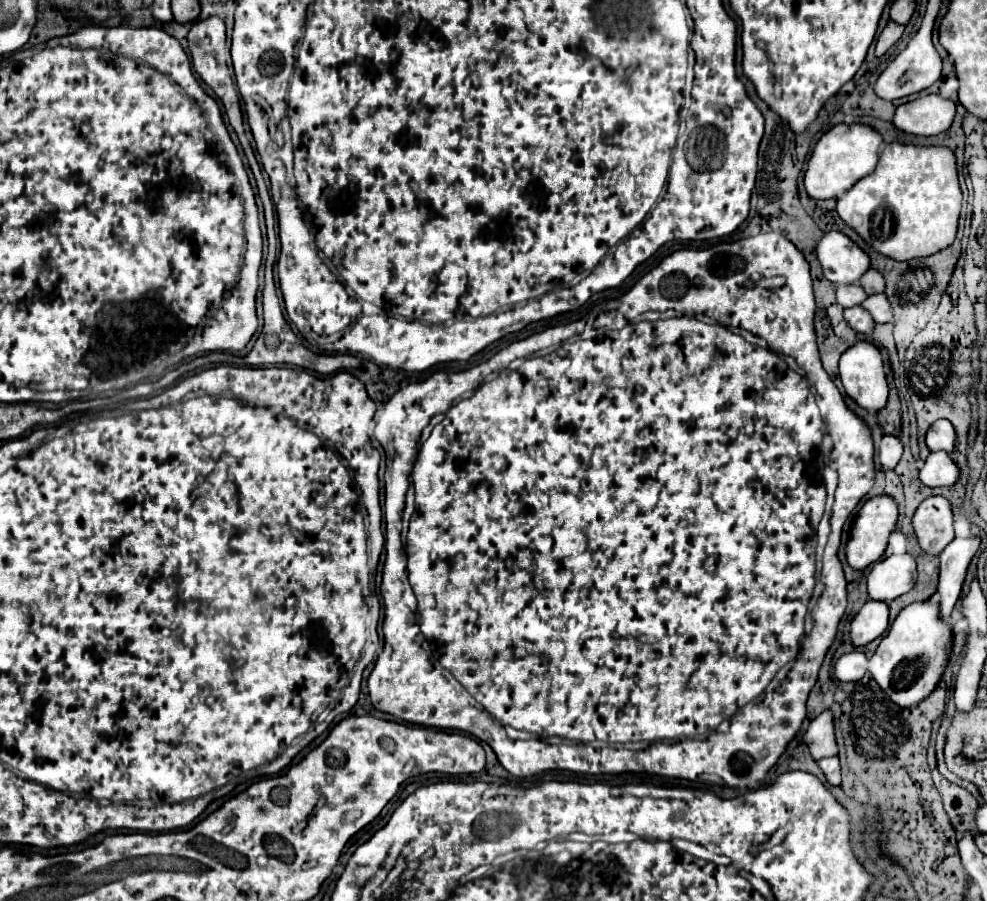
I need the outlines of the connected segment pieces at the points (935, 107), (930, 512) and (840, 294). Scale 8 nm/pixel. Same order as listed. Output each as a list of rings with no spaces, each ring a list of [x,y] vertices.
[[[926,95],[896,107],[892,123],[904,133],[930,137],[946,131],[952,125],[954,113],[956,105],[950,99],[940,95]]]
[[[928,497],[920,503],[912,517],[916,539],[924,553],[940,555],[954,539],[952,507],[944,497]]]
[[[858,283],[852,285],[838,285],[836,287],[836,303],[842,307],[854,307],[864,301],[866,293]]]

